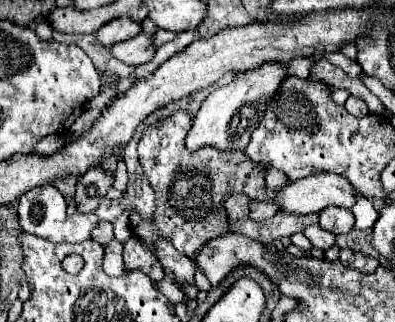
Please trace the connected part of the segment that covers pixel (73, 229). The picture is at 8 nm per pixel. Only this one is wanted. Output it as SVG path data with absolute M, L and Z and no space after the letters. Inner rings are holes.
M54 186L46 188L34 188L20 196L20 206L18 206L18 218L22 224L24 232L30 232L34 236L51 242L70 242L78 243L90 238L92 228L98 224L98 218L94 214L82 214L75 212L73 215L66 214L66 202L62 194Z

